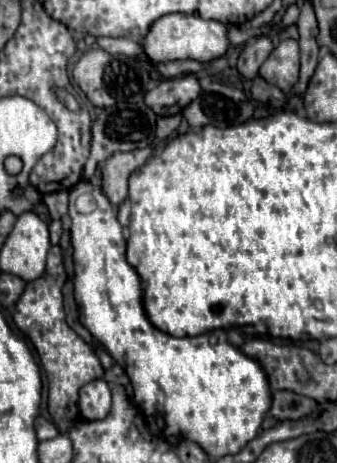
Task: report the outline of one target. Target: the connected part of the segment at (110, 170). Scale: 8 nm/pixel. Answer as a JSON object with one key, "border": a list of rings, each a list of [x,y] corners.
{"border":[[[145,151],[115,153],[103,165],[103,191],[109,201],[117,207],[127,199],[127,179],[129,175],[147,161]]]}

